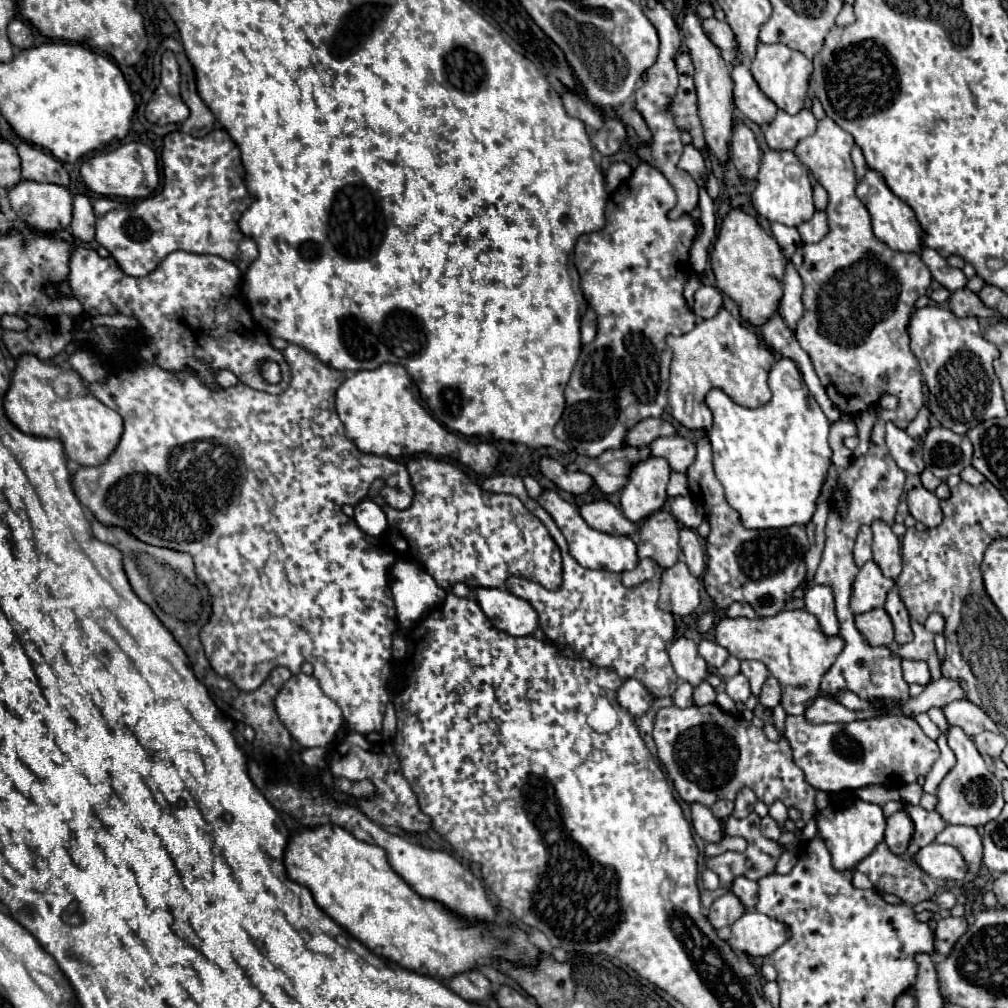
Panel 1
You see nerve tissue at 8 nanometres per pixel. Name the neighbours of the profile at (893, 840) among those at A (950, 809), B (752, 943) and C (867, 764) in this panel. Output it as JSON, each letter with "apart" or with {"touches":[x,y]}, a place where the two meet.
{"A":"apart","B":"apart","C":"apart"}

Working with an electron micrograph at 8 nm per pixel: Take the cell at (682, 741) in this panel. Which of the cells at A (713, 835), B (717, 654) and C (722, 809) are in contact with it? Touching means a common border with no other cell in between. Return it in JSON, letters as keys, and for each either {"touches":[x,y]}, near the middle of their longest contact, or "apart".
{"A":{"touches":[699,803]},"B":"apart","C":{"touches":[721,799]}}

